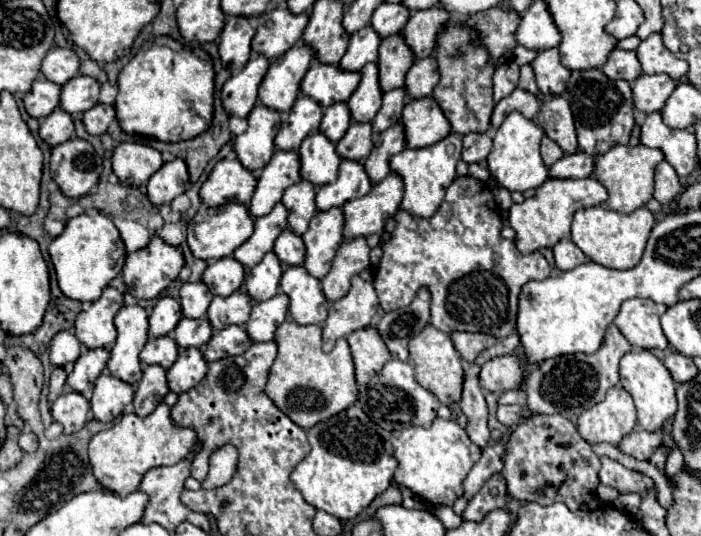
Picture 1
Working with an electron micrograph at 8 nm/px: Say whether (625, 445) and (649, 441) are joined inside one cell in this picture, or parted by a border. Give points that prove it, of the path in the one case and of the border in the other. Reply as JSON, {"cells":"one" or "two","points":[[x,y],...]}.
{"cells":"one","points":[[637,447]]}

